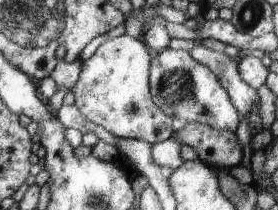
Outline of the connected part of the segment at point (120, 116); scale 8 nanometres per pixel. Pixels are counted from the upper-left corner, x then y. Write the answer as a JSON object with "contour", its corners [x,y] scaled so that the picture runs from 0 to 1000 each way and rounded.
{"contour":[[[471,167],[388,181],[324,276],[291,295],[291,357],[255,433],[270,457],[266,500],[324,581],[378,610],[432,662],[511,662],[554,690],[619,652],[629,629],[619,614],[622,562],[561,505],[543,448],[543,405],[532,400],[532,324],[543,324],[532,233],[525,210]]]}

